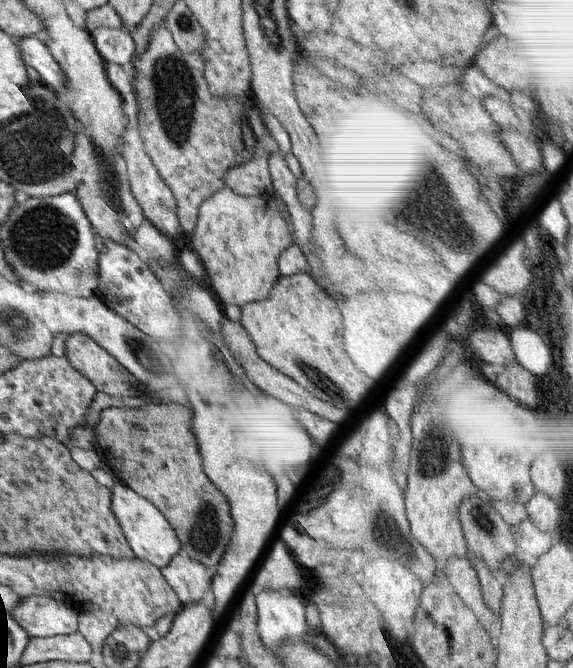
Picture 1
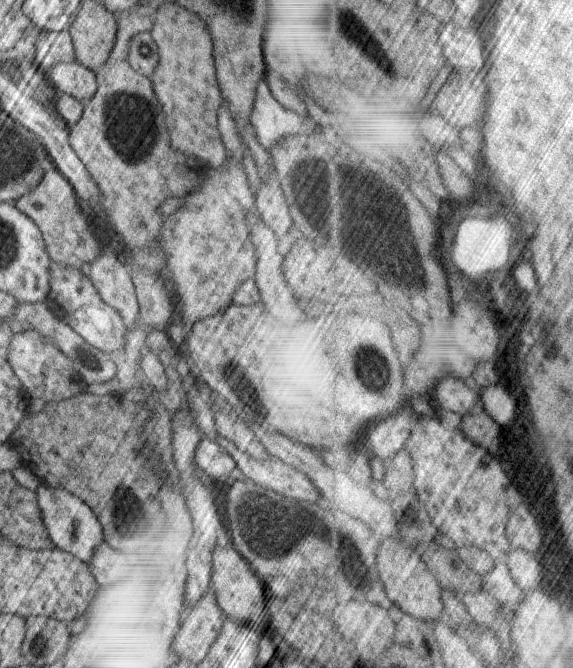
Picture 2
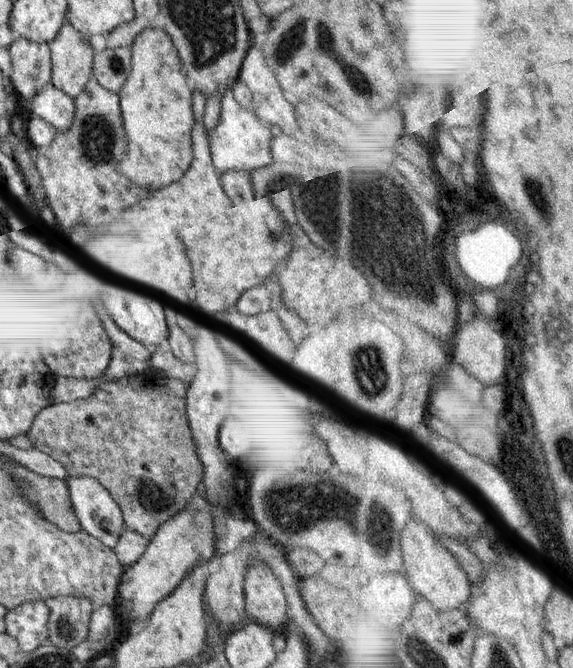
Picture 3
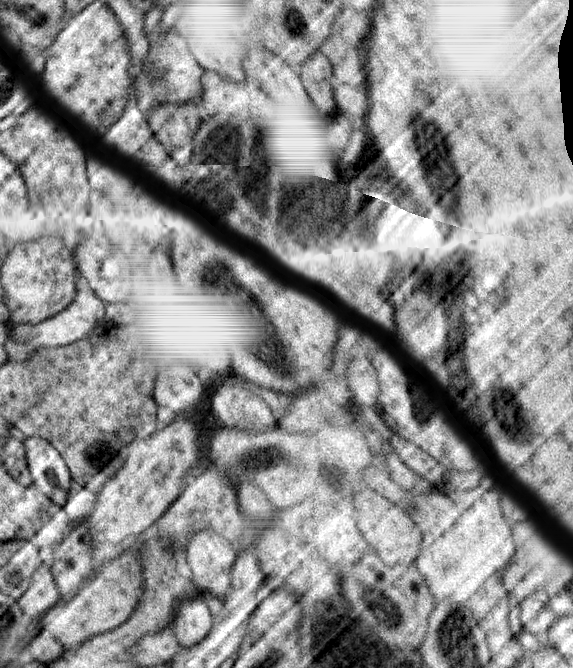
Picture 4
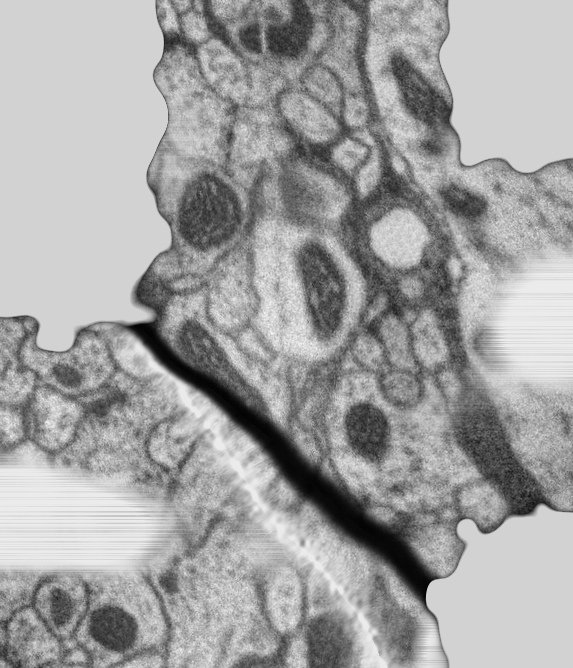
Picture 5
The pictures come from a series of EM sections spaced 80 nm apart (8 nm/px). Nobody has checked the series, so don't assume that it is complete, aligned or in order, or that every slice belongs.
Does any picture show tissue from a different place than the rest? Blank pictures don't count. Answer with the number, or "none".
none

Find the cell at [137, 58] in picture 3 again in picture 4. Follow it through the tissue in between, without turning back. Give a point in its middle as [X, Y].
[82, 92]

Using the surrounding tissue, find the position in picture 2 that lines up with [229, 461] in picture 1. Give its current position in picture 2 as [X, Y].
[157, 448]

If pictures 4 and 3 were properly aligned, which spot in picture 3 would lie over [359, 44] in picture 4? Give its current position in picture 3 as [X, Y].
[421, 97]

